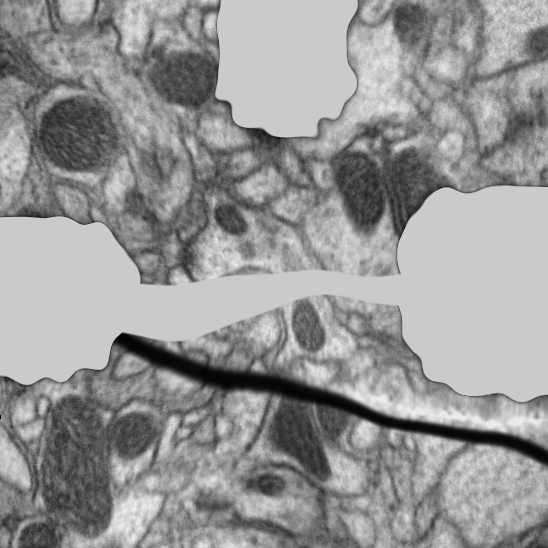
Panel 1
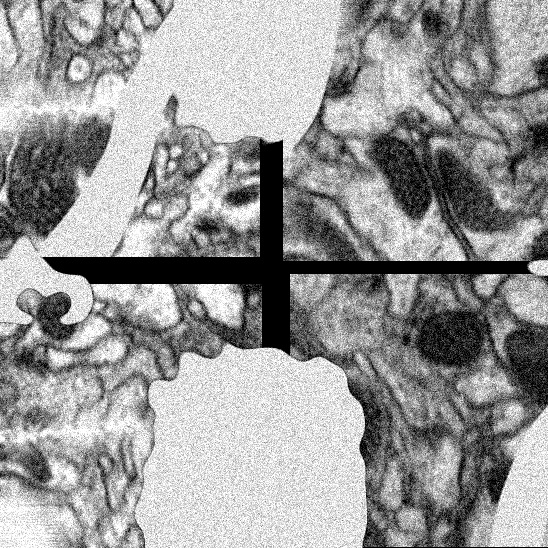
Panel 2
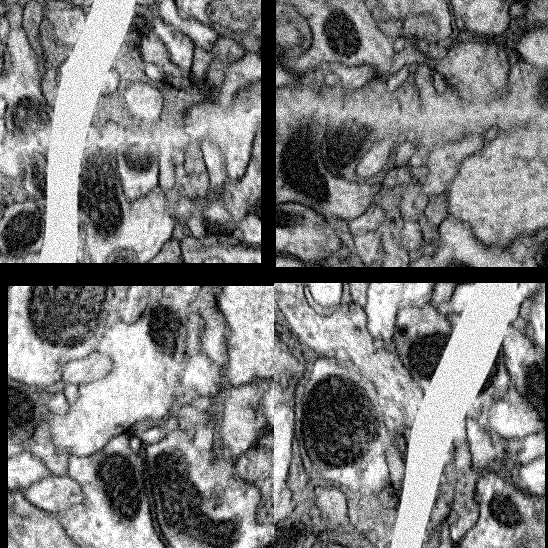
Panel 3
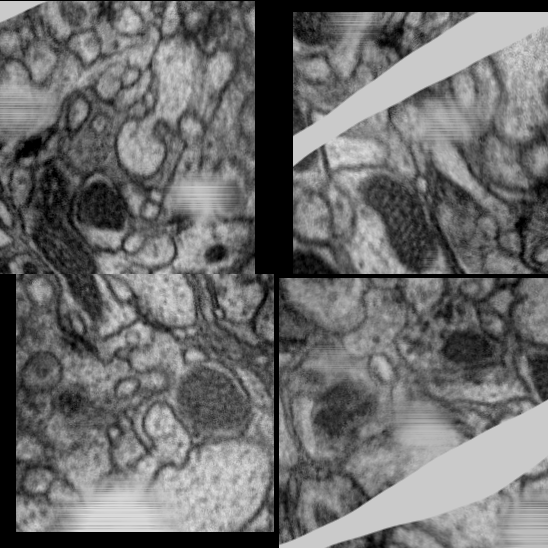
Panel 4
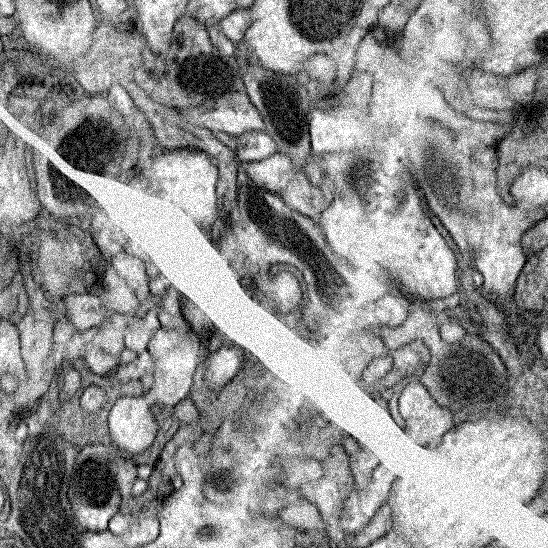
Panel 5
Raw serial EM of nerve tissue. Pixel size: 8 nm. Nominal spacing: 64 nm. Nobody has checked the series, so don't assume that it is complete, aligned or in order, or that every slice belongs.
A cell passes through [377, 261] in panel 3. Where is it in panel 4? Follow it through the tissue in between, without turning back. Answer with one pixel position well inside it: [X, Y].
[58, 492]

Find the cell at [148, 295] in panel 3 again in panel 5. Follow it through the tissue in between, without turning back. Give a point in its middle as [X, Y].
[391, 18]

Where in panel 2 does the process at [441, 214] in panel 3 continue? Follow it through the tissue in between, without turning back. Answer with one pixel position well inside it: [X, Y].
[136, 543]

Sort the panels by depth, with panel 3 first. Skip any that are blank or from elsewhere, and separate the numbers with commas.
3, 1, 2, 5, 4

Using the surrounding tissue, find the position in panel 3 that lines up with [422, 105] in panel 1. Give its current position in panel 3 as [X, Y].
[172, 409]

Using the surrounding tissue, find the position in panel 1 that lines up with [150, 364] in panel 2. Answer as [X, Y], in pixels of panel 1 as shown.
[401, 377]

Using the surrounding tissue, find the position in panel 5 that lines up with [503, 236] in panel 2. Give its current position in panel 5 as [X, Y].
[489, 232]

